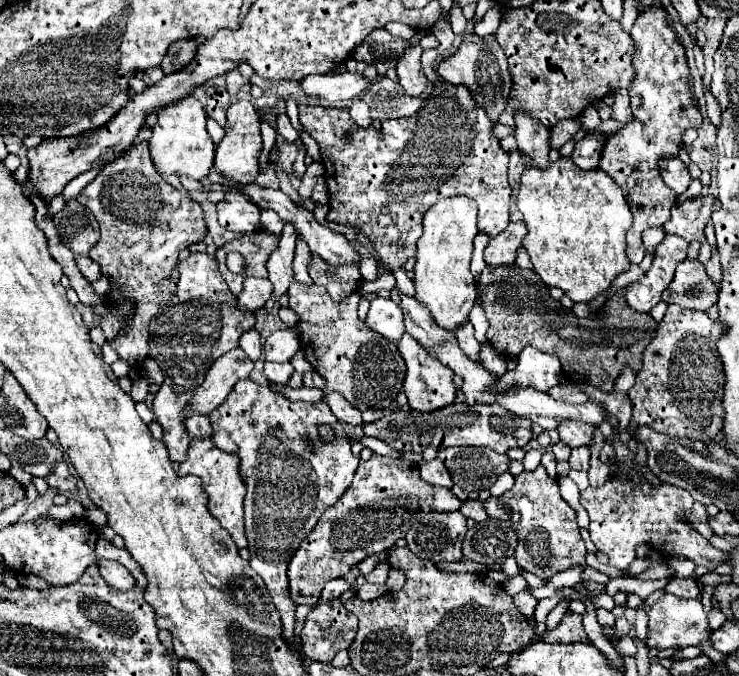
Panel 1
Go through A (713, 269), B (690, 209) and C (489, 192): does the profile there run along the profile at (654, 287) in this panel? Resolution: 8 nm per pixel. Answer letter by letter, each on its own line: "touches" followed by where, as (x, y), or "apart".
A: apart
B: touches (679, 237)
C: apart

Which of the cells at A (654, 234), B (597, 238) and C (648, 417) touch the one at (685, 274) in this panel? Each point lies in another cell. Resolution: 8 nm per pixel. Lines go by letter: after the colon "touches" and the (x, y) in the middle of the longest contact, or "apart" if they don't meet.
A: apart
B: apart
C: touches (686, 307)

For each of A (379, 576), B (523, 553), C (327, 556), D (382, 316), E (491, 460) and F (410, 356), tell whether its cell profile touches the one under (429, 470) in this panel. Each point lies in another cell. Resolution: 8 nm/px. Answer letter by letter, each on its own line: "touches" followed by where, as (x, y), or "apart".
A: apart
B: apart
C: touches (427, 481)
D: apart
E: touches (446, 468)
F: apart

